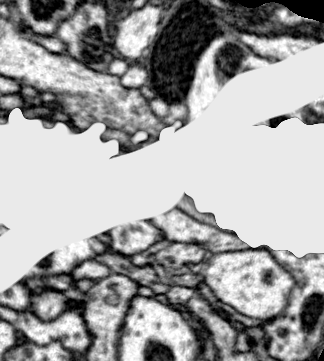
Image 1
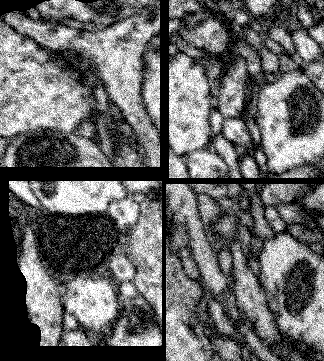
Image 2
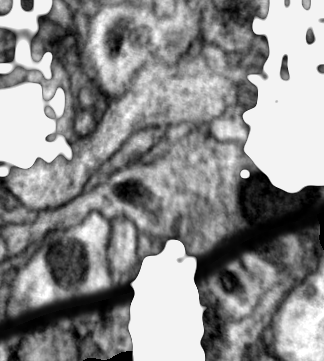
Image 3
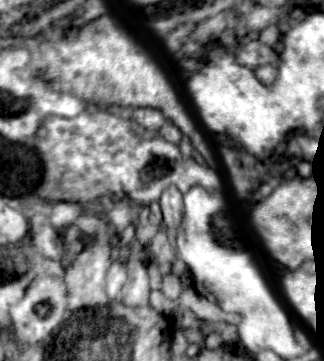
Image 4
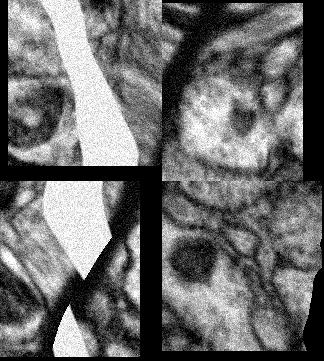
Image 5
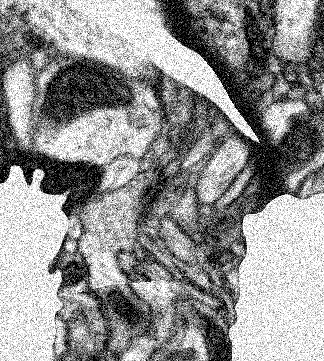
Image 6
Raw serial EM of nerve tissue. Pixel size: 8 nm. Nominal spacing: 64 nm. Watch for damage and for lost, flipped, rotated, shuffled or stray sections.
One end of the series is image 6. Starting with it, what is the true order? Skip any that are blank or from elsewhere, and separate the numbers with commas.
6, 2, 1, 5, 3, 4

